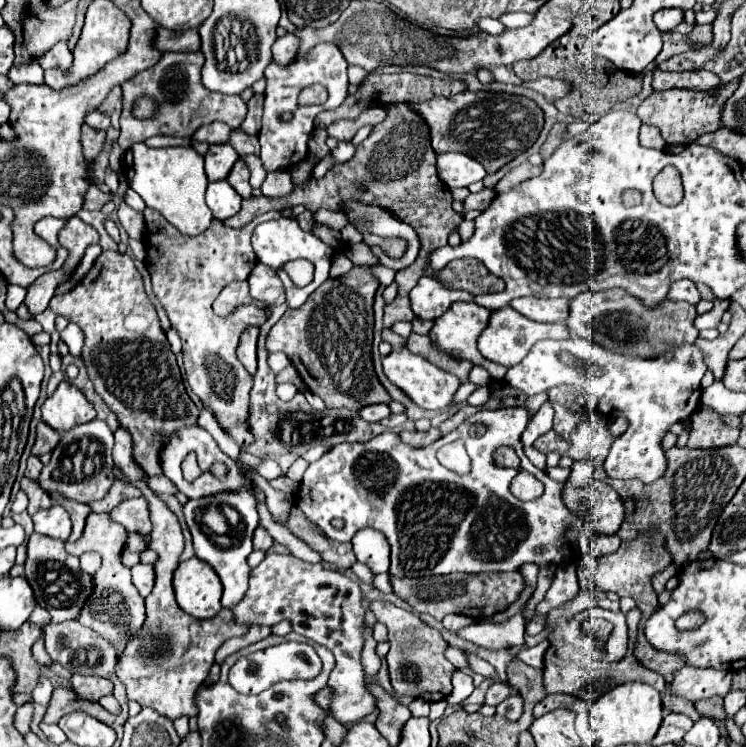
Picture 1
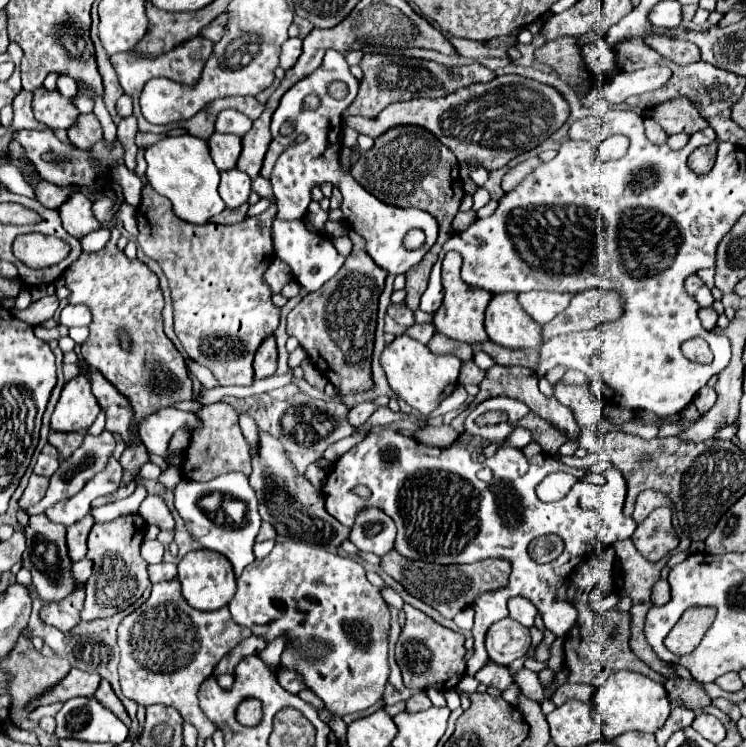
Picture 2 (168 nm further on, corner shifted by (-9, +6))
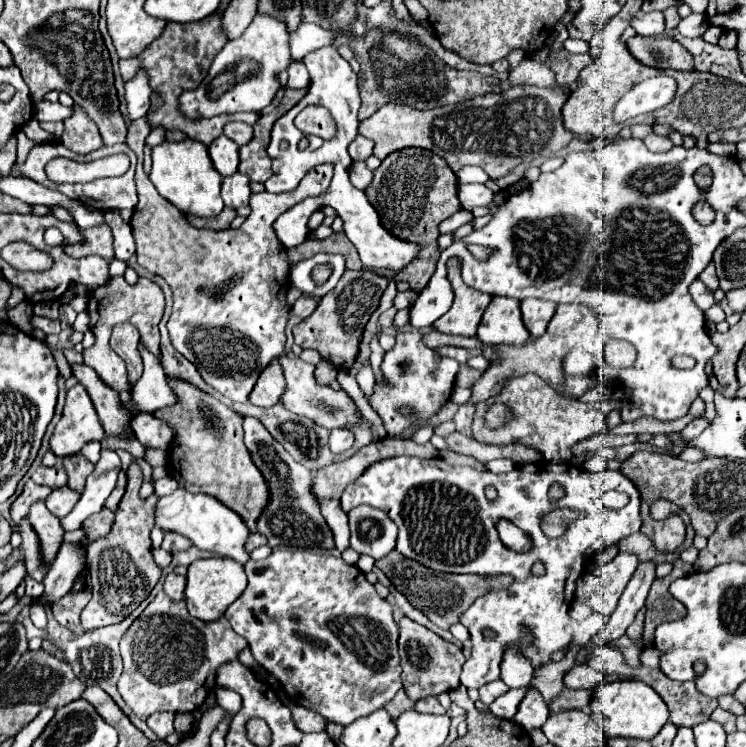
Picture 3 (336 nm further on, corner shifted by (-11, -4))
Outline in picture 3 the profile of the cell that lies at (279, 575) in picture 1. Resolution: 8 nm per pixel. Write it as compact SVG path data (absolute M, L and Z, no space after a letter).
M277 546L272 548L272 554L268 558L258 560L258 562L248 560L244 564L244 568L246 568L246 576L248 576L248 586L246 586L244 594L226 610L224 616L228 618L232 628L248 640L250 652L256 658L256 662L264 670L268 670L270 674L274 674L278 678L278 682L282 684L284 692L290 696L292 702L296 702L296 704L300 704L308 710L318 712L320 716L324 716L330 722L338 722L338 724L346 726L346 724L352 724L356 718L368 716L374 710L386 706L394 698L394 694L402 688L402 682L400 682L402 668L400 668L400 656L398 656L398 624L392 618L392 606L384 598L378 596L374 586L366 580L366 576L356 566L350 566L342 560L341 553L336 548L327 550L323 548Z

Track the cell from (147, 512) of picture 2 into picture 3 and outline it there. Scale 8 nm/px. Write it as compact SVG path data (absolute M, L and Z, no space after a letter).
M168 532L166 536L164 536L164 542L162 542L162 548L164 550L172 550L172 554L176 554L176 552L184 552L184 550L188 550L188 548L192 548L192 542L188 540L188 538L184 538L184 536L180 536L180 534L174 534L174 532Z

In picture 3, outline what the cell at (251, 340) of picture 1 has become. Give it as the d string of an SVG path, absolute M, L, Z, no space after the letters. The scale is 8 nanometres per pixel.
M272 360L272 364L260 374L248 400L254 406L270 408L280 402L280 392L284 392L284 374L278 360Z

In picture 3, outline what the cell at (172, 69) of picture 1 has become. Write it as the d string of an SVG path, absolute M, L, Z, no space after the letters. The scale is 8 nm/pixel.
M214 12L212 16L198 20L196 24L172 24L172 22L168 22L162 36L158 40L154 40L142 54L138 54L134 58L120 60L120 72L122 72L124 80L130 80L140 68L146 68L148 76L150 76L150 88L154 90L154 94L164 98L164 106L160 108L160 112L148 112L152 126L162 124L166 130L180 130L188 138L200 140L202 144L208 146L214 138L218 138L222 134L222 130L228 122L240 120L246 124L254 124L258 120L256 112L220 114L218 118L206 118L206 120L188 120L180 112L178 98L180 98L182 90L194 90L204 80L206 70L202 66L210 66L216 52L220 52L220 48L224 48L226 42L228 42L228 36L224 34L224 28L222 28L222 14Z

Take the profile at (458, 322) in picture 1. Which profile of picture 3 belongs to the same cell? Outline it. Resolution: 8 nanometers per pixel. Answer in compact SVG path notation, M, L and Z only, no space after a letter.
M451 258L447 262L450 282L454 288L454 304L452 308L434 322L434 328L442 334L458 334L458 336L476 336L476 328L484 310L488 308L492 296L478 292L472 286L466 286L460 278L460 260Z

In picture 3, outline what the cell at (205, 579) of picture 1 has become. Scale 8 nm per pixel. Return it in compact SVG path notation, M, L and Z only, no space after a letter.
M206 558L206 560L196 560L188 566L188 584L186 584L186 604L192 616L200 620L218 620L224 616L226 608L240 598L240 594L246 588L246 574L244 566L238 564L232 558Z

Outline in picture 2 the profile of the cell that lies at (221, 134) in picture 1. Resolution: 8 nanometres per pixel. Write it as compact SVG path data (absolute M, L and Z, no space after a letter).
M224 110L218 114L218 120L216 120L216 132L222 132L222 134L244 136L250 130L250 126L252 126L252 120L236 110Z

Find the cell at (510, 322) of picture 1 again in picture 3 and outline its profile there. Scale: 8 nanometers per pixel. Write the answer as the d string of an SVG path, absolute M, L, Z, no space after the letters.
M494 296L482 316L476 338L482 344L524 344L530 334L522 324L520 302L516 298Z

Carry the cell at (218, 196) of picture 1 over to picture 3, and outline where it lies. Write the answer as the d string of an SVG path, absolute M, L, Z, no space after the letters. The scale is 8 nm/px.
M236 172L236 174L226 176L222 180L222 200L224 200L226 206L230 206L230 208L248 206L248 198L250 198L250 180L248 180L248 176Z

